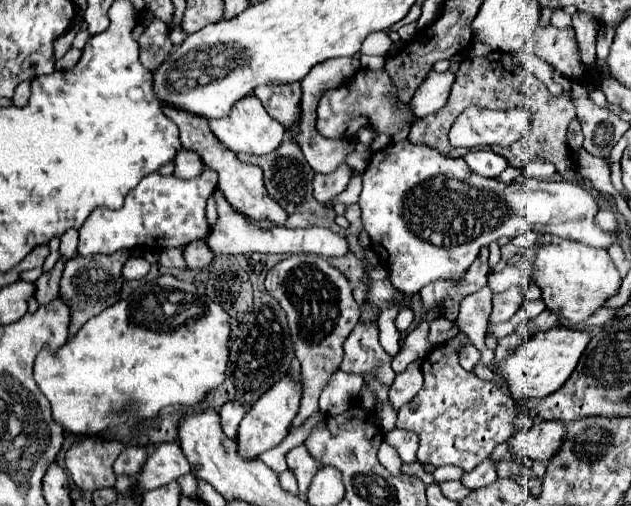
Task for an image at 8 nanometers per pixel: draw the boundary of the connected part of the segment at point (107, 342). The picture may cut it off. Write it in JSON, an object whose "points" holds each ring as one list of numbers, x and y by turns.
{"points":[[161,276,139,286,129,298,119,300,97,318,85,322,85,326,81,326,81,330,57,352,51,352,45,346,35,358,33,378,51,404,53,420,61,424,63,430,75,436,93,436,109,426,123,424,129,418,153,418,173,404,193,406,201,402,209,390,223,382,229,360,229,332,229,314,221,304,199,294,189,282]]}

